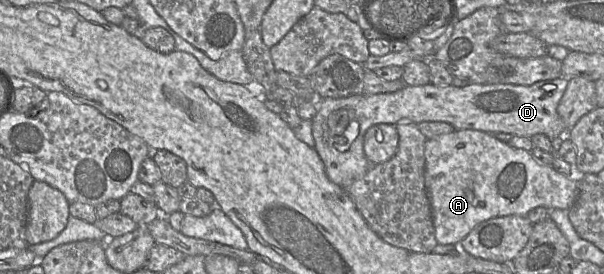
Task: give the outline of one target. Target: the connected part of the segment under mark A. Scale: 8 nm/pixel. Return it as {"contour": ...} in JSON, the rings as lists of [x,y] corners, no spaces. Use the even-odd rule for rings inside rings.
{"contour":[[[454,130],[425,142],[425,187],[432,209],[438,244],[459,245],[478,224],[494,217],[526,216],[536,207],[569,210],[578,195],[577,181],[551,166],[539,164],[530,152],[510,147],[489,133],[478,130]]]}

